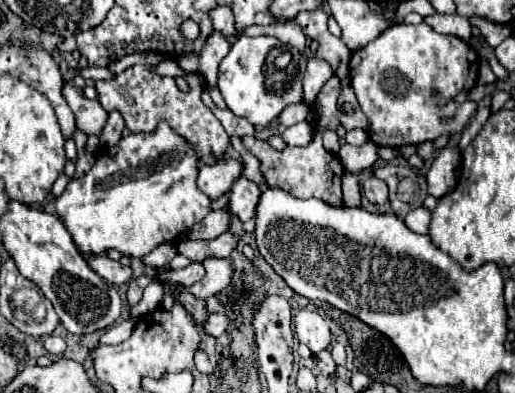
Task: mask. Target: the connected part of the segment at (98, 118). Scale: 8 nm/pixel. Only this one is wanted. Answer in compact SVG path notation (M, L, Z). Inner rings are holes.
M65 83L63 85L63 97L69 103L71 111L75 113L75 123L77 129L81 129L87 135L99 135L105 121L107 121L107 111L103 111L103 107L99 107L99 101L91 101L87 99L81 89Z

